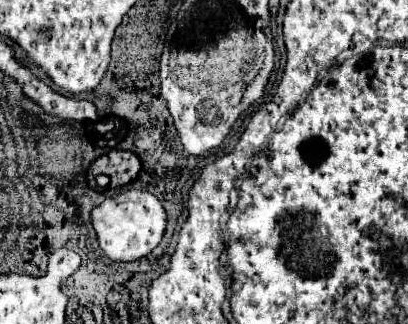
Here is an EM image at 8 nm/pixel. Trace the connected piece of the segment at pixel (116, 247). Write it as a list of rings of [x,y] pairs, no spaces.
[[[122,189],[114,197],[104,199],[104,203],[92,211],[92,225],[100,247],[112,261],[136,261],[148,255],[162,241],[166,221],[162,203],[152,193],[140,189]]]

